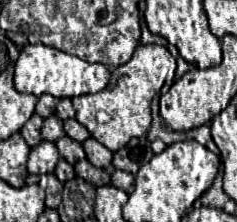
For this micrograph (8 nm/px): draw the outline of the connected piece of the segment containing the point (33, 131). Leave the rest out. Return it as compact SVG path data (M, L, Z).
M35 113L35 115L23 125L23 129L19 131L19 133L23 135L23 139L27 141L29 147L35 147L35 145L41 143L41 127L43 127L43 119Z

